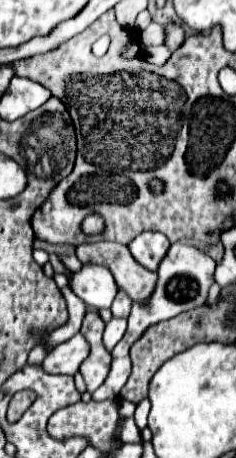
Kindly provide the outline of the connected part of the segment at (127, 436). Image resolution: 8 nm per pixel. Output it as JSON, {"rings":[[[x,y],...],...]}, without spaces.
{"rings":[[[125,418],[123,430],[121,430],[121,440],[123,440],[123,442],[137,442],[137,440],[141,440],[139,430],[137,430],[133,418]]]}

